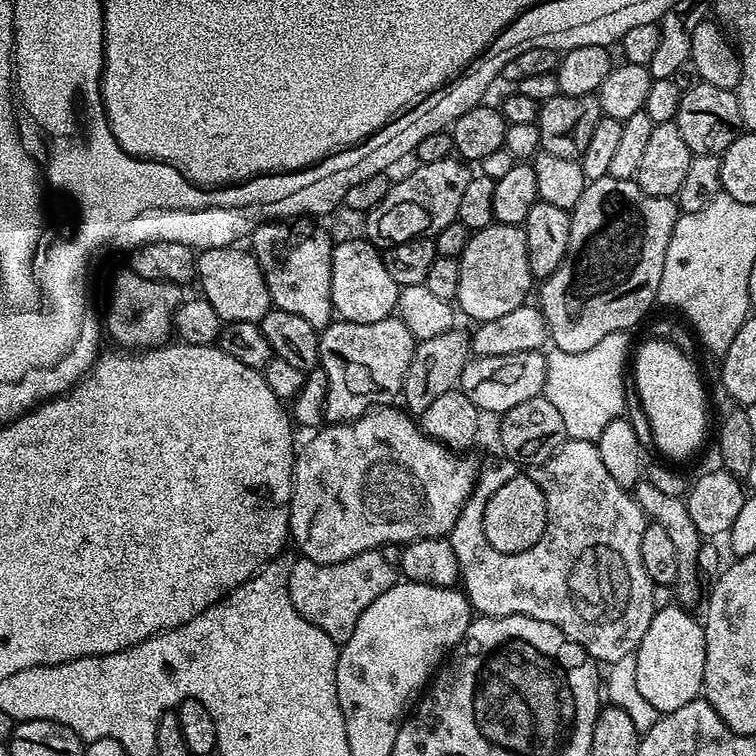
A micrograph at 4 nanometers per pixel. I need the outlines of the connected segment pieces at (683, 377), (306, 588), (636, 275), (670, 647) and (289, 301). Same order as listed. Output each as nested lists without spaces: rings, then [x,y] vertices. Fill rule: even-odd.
[[[648,338],[634,352],[640,408],[648,419],[648,428],[652,431],[657,450],[672,460],[684,460],[694,455],[708,432],[708,400],[704,397],[704,384],[700,381],[699,370],[684,351],[681,345],[669,339]]]
[[[379,550],[363,552],[354,558],[346,558],[337,564],[319,564],[313,560],[297,558],[290,570],[290,602],[294,602],[294,610],[306,618],[322,634],[326,634],[335,644],[343,646],[354,634],[354,626],[358,626],[358,618],[366,614],[366,606],[386,594],[398,582],[397,565],[386,562]]]
[[[607,175],[591,181],[581,200],[571,209],[569,245],[566,254],[549,277],[539,285],[538,307],[548,323],[551,343],[562,352],[581,352],[598,346],[606,334],[628,332],[657,303],[658,282],[666,262],[666,246],[678,215],[675,199],[660,199],[644,193],[635,179],[619,180]]]
[[[675,606],[676,608],[657,607],[652,614],[652,621],[646,630],[646,634],[642,638],[642,642],[636,647],[634,653],[636,658],[636,677],[638,678],[638,691],[642,694],[642,698],[646,698],[646,702],[650,702],[650,706],[656,708],[657,713],[673,712],[678,710],[678,706],[686,706],[686,702],[697,699],[701,695],[704,686],[704,667],[706,666],[706,638],[704,637],[704,625],[699,619],[696,620],[691,616],[689,609],[684,606]]]
[[[264,221],[257,224],[254,233],[247,239],[247,245],[259,264],[269,288],[271,303],[292,314],[301,315],[310,326],[321,332],[329,327],[334,318],[332,306],[332,264],[333,258],[326,260],[326,250],[316,250],[316,234],[287,234],[286,223],[281,221]]]

